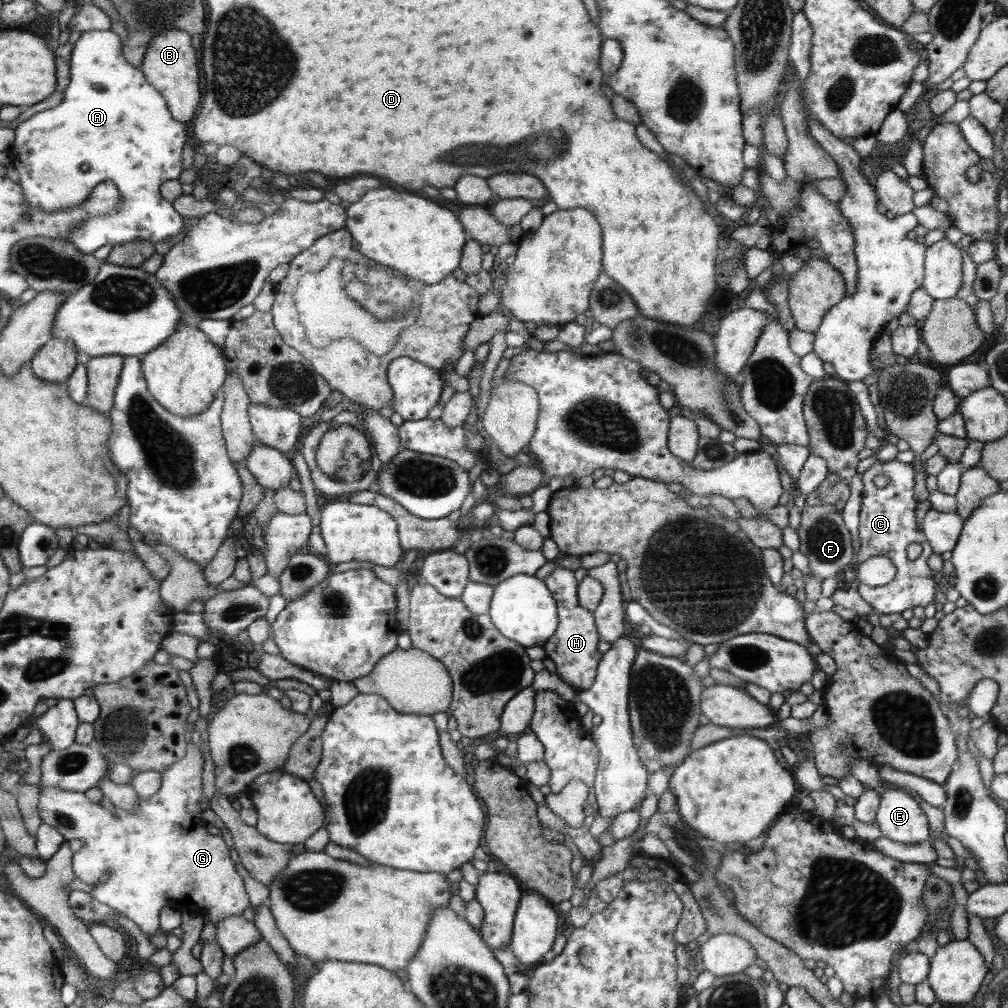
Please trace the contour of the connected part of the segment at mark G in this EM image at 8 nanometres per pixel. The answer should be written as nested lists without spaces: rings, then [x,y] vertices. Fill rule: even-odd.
[[[190,742],[185,758],[162,773],[163,786],[160,791],[150,798],[140,797],[139,810],[134,813],[116,809],[117,817],[100,804],[92,802],[82,792],[67,791],[54,786],[42,787],[39,791],[37,810],[42,822],[50,824],[66,841],[72,838],[84,841],[82,850],[72,857],[72,872],[75,878],[92,886],[91,896],[98,902],[130,918],[149,936],[159,932],[160,910],[164,906],[196,909],[214,925],[218,925],[222,918],[240,916],[250,906],[243,879],[230,858],[228,845],[221,834],[212,835],[206,831],[207,826],[201,817],[204,810],[201,804],[201,799],[204,798],[201,778],[203,763],[200,748]],[[104,873],[108,873],[110,879],[100,882],[99,879]]]

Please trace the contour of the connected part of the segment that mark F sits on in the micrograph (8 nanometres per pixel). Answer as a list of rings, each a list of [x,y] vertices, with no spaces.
[[[802,503],[801,512],[800,525],[797,529],[800,540],[799,552],[808,558],[811,574],[823,579],[836,576],[840,570],[846,569],[853,558],[850,531],[844,524],[841,510],[832,504]]]

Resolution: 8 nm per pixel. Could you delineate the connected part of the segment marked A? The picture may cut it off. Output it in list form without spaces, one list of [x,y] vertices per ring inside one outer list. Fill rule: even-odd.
[[[107,30],[107,31],[82,31],[80,38],[74,43],[71,52],[71,62],[69,67],[69,84],[64,91],[64,98],[62,102],[54,108],[43,110],[42,113],[36,113],[30,118],[18,123],[18,127],[15,128],[16,137],[14,137],[14,143],[9,148],[11,162],[14,164],[14,168],[18,170],[20,176],[20,186],[22,186],[22,194],[24,194],[24,200],[42,210],[44,214],[50,214],[50,212],[58,212],[58,210],[70,210],[78,204],[84,204],[94,186],[104,181],[111,181],[118,188],[120,192],[120,207],[116,211],[102,213],[102,215],[90,215],[86,219],[82,219],[82,223],[78,223],[74,230],[68,233],[68,242],[74,244],[74,246],[82,252],[82,254],[92,255],[101,246],[106,244],[126,244],[126,242],[134,242],[134,240],[148,240],[153,245],[168,240],[168,238],[181,237],[186,231],[190,222],[188,222],[180,213],[176,212],[176,209],[172,206],[172,203],[166,201],[162,195],[160,195],[160,185],[166,180],[178,179],[182,174],[182,148],[186,144],[188,138],[188,131],[185,124],[174,120],[171,115],[170,109],[166,104],[166,99],[162,97],[160,92],[156,91],[154,85],[148,82],[146,75],[142,72],[141,67],[134,67],[126,61],[125,56],[122,54],[122,40],[118,37],[118,34]]]

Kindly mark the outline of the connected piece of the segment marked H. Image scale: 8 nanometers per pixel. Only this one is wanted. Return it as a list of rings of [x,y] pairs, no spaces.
[[[557,566],[543,580],[556,600],[558,626],[556,632],[543,645],[547,658],[556,664],[556,674],[576,691],[586,691],[594,683],[596,667],[603,654],[598,652],[600,636],[595,624],[593,611],[578,604],[578,580],[574,571]]]

